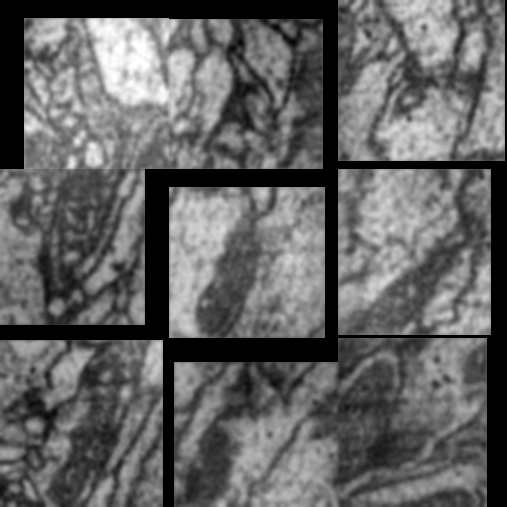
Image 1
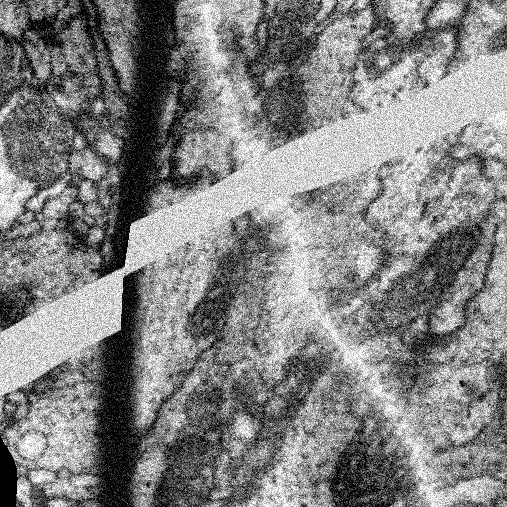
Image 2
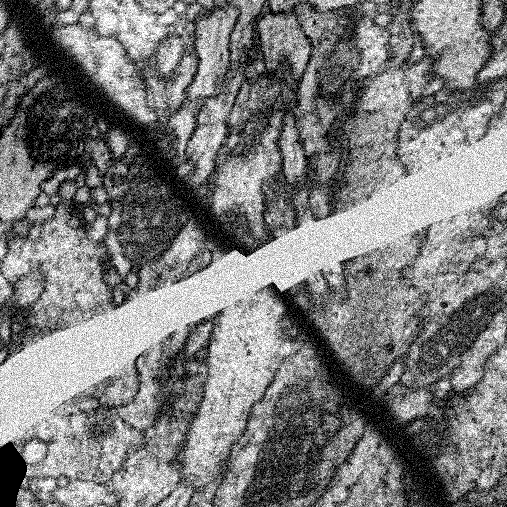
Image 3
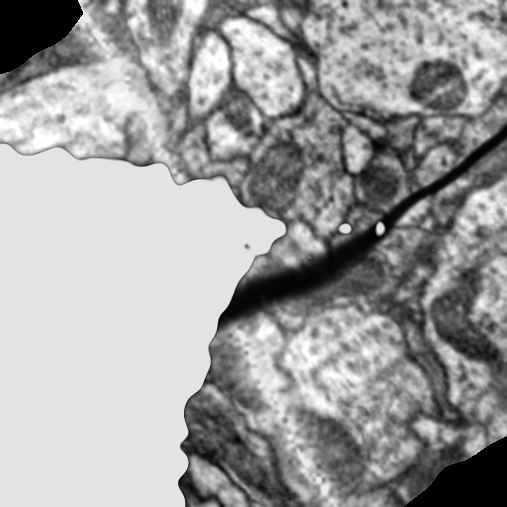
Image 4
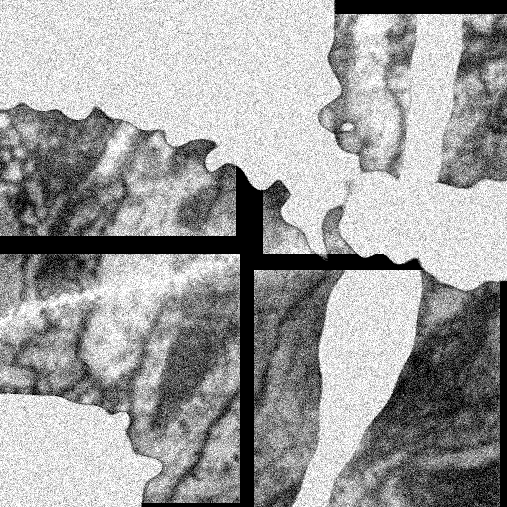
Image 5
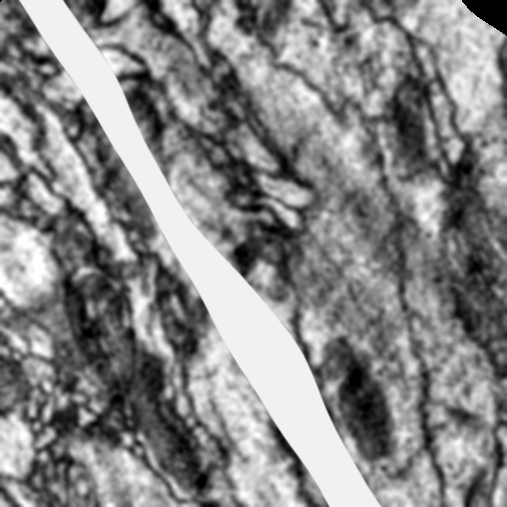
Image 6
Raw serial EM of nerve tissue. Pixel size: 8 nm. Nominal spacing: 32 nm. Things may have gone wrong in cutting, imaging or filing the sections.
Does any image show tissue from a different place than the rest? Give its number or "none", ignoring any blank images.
4

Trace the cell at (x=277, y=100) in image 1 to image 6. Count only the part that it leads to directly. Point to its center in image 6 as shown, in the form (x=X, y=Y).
(x=68, y=90)

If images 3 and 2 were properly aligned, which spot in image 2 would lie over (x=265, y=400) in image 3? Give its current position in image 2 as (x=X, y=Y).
(x=175, y=400)

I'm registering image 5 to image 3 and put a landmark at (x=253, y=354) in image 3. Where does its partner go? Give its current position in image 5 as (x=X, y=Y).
(x=150, y=260)

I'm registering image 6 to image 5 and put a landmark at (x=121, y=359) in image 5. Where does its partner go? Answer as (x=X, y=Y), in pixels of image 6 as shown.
(x=278, y=479)

